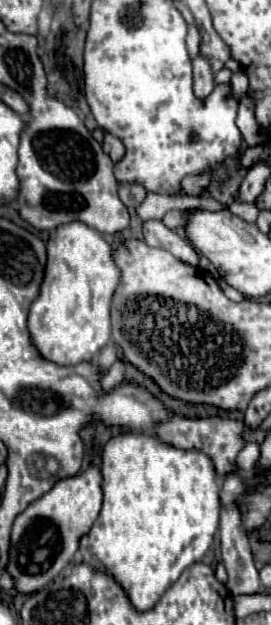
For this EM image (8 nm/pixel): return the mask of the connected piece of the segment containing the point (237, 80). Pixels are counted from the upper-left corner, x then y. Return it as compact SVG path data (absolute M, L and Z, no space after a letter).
M237 71L237 75L233 75L231 79L231 87L233 87L233 95L237 99L241 99L249 87L249 79L247 79L247 73L245 71Z

